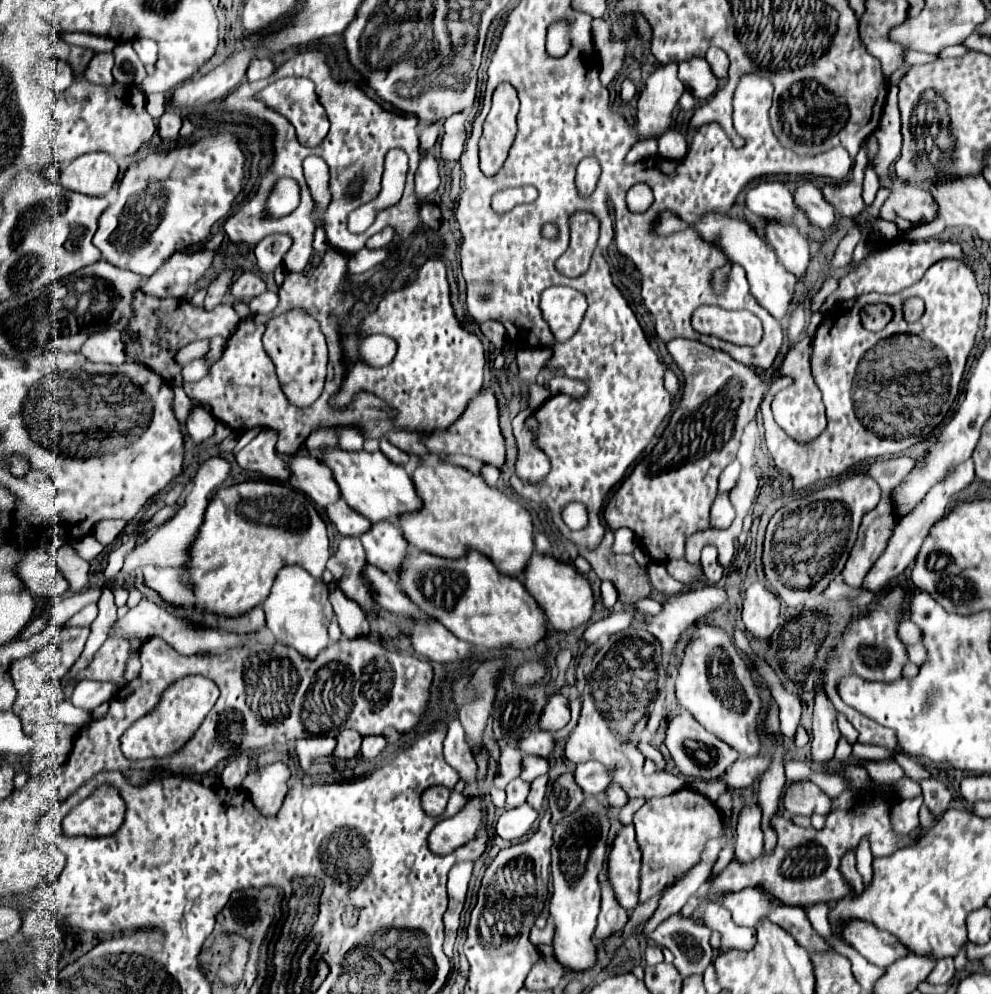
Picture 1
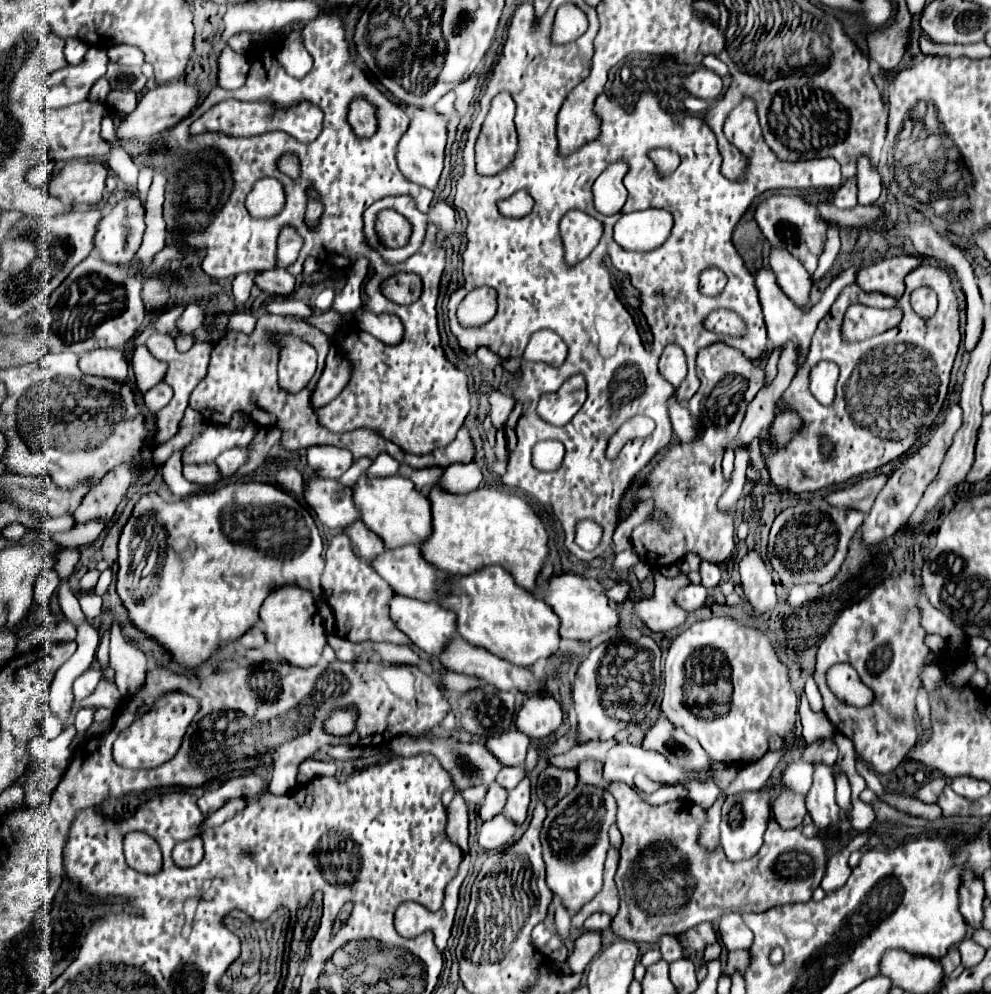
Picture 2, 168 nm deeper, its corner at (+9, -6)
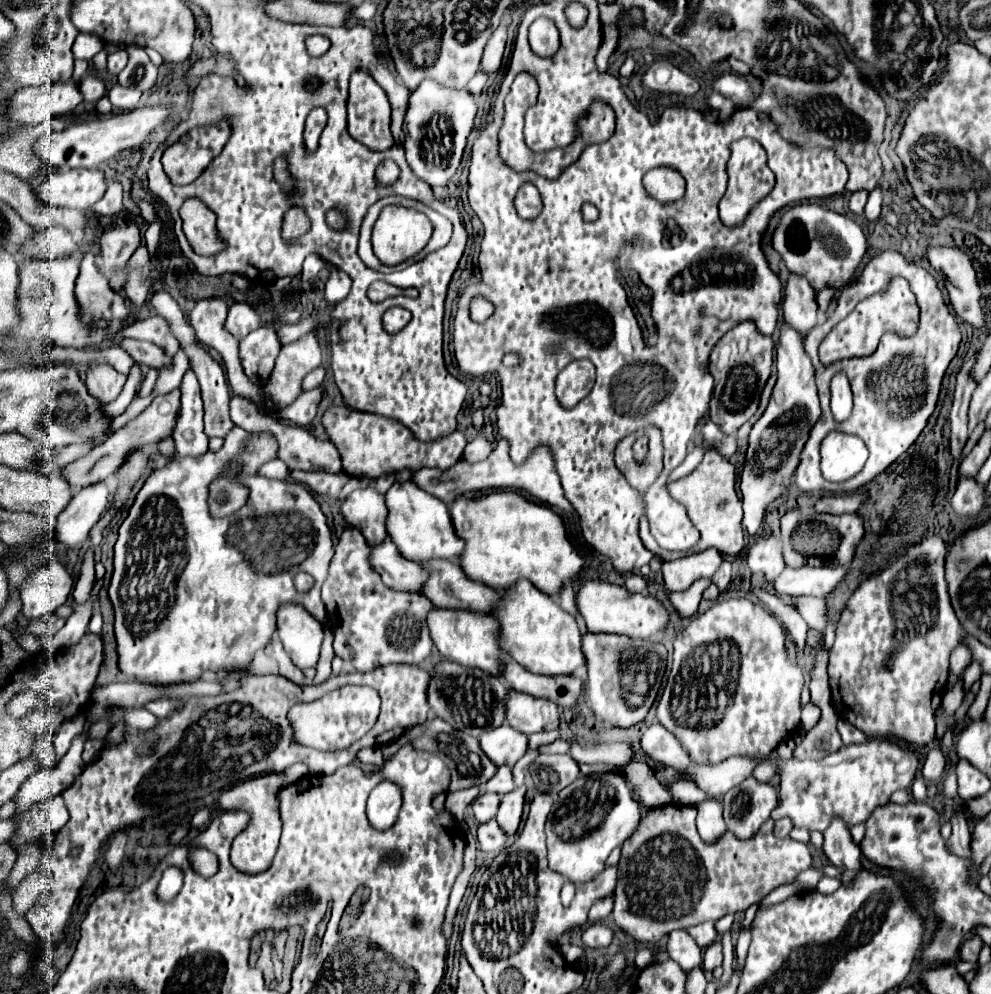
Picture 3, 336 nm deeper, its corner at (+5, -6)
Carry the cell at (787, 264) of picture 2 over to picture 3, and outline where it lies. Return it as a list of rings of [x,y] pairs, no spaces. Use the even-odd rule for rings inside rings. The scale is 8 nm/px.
[[[794,272],[788,276],[784,288],[782,312],[784,312],[784,320],[800,334],[806,334],[816,326],[818,320],[816,292],[804,276],[798,276]]]

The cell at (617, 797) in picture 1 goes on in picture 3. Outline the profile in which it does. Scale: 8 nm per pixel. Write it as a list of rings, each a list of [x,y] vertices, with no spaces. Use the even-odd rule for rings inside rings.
[[[666,804],[666,806],[660,806],[660,808],[652,808],[648,812],[642,814],[640,818],[640,824],[638,828],[634,830],[634,834],[622,844],[622,858],[620,858],[620,864],[618,864],[618,892],[614,894],[614,912],[612,912],[612,918],[614,918],[614,924],[618,928],[622,928],[630,938],[634,938],[636,942],[640,944],[656,944],[660,938],[668,936],[672,930],[686,930],[690,926],[696,926],[696,924],[702,924],[702,922],[708,922],[708,920],[718,920],[726,914],[736,914],[736,912],[744,912],[748,910],[752,904],[760,904],[772,890],[776,890],[778,886],[782,884],[792,884],[796,882],[796,878],[800,876],[800,872],[808,870],[810,864],[812,864],[812,858],[810,858],[810,852],[808,852],[808,844],[802,844],[802,842],[796,842],[792,840],[790,836],[786,838],[778,838],[774,834],[774,820],[766,820],[764,826],[760,828],[760,832],[756,834],[756,838],[748,840],[748,844],[740,844],[740,840],[736,840],[732,834],[724,834],[716,844],[706,844],[700,840],[698,832],[696,832],[696,808],[694,806],[686,806],[686,804]]]

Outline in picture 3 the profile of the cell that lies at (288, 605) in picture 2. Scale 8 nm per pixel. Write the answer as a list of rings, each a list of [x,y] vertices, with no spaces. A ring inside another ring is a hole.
[[[282,604],[278,608],[276,632],[284,650],[298,668],[316,668],[324,640],[322,624],[300,604]]]

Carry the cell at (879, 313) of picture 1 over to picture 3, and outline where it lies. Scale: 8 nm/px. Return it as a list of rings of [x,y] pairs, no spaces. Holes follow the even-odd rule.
[[[896,277],[889,284],[886,292],[880,296],[870,296],[856,304],[856,308],[848,314],[846,320],[836,324],[832,332],[824,338],[820,344],[820,362],[832,364],[844,358],[854,356],[870,356],[882,334],[896,332],[902,336],[910,336],[916,332],[916,324],[919,324],[920,311],[916,304],[916,297],[911,292],[909,283],[902,277]]]

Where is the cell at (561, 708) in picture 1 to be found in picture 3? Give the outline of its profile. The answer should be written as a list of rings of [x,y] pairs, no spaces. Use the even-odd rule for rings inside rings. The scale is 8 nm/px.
[[[508,694],[508,722],[514,730],[524,734],[556,730],[560,724],[558,706],[546,698],[528,694]]]

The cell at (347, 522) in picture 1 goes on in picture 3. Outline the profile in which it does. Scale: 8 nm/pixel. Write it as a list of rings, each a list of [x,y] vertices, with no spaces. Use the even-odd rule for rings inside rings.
[[[386,536],[380,544],[372,546],[368,560],[372,570],[376,570],[384,584],[388,584],[390,588],[420,592],[426,578],[424,568],[418,562],[406,560],[392,544],[390,536]]]

